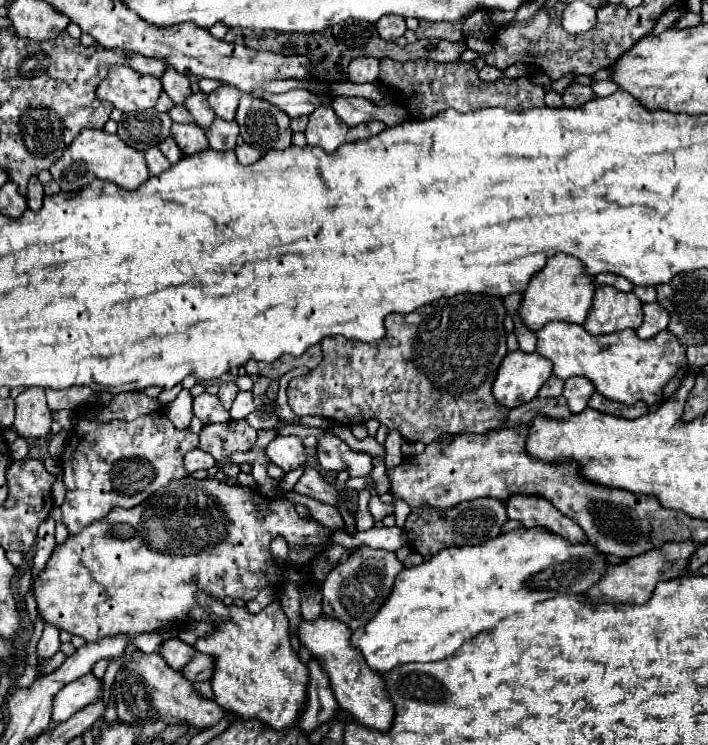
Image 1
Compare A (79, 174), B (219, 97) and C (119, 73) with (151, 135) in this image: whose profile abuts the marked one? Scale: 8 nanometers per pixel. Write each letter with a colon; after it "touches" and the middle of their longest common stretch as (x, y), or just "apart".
A: touches (128, 144)
B: apart
C: touches (139, 110)

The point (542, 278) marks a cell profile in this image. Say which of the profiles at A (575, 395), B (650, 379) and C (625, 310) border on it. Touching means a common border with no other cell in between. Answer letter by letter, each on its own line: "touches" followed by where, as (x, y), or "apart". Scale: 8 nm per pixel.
A: apart
B: touches (559, 321)
C: touches (590, 306)

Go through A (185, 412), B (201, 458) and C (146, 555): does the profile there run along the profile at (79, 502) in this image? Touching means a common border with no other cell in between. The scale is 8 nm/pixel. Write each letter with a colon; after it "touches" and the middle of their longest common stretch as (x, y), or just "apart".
A: touches (172, 422)
B: touches (183, 457)
C: touches (128, 508)

